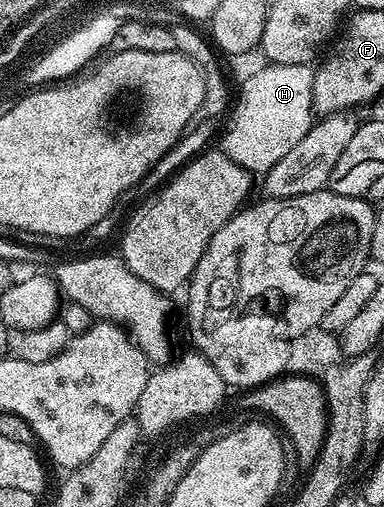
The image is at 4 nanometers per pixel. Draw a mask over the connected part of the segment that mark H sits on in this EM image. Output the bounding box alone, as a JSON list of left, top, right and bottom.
[219,62,315,173]

